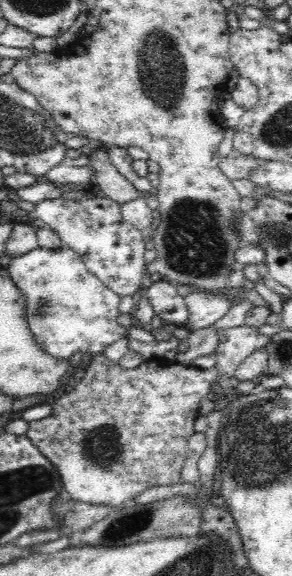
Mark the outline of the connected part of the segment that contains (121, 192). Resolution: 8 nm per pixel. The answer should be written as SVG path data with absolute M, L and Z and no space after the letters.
M92 143L84 149L90 159L93 170L93 183L98 184L105 196L119 202L121 205L140 197L140 192L112 164L107 148L104 145Z

